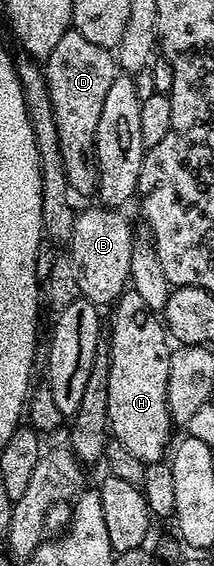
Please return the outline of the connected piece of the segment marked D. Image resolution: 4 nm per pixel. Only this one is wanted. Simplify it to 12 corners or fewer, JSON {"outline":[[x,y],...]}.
{"outline":[[77,29],[43,62],[68,188],[95,194],[113,50]]}

